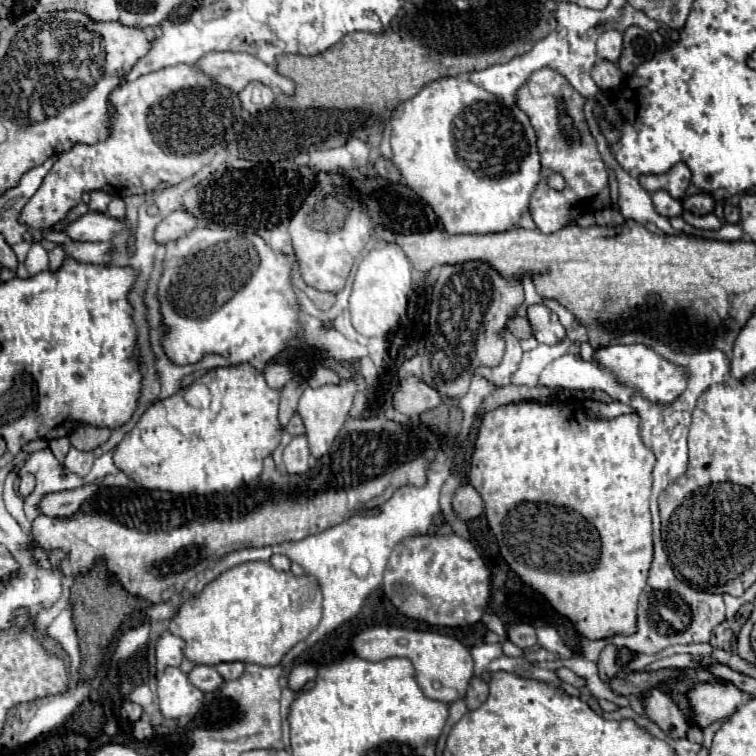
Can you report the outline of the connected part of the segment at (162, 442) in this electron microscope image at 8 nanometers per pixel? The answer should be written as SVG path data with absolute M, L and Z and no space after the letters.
M250 364L228 366L210 370L200 378L210 390L210 404L206 408L194 408L184 400L186 390L178 390L174 396L152 404L136 426L120 440L114 450L114 464L138 486L150 490L166 490L172 494L218 494L234 492L242 484L252 482L260 476L262 460L274 452L280 444L280 422L278 422L278 402L280 392L268 388L264 376Z

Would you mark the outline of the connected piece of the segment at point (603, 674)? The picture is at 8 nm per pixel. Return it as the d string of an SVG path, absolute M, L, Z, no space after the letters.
M606 644L604 650L600 652L600 660L598 660L598 670L600 670L600 678L604 682L610 682L610 678L614 678L616 674L616 646L614 644Z

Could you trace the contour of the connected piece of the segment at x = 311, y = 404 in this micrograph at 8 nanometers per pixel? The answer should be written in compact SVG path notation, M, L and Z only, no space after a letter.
M356 372L352 376L352 380L342 380L336 386L322 386L322 388L310 388L308 386L304 390L304 394L300 396L296 414L300 414L300 418L302 418L304 426L306 426L306 438L308 438L308 444L310 444L310 452L312 452L312 456L316 460L322 458L328 452L328 448L332 446L334 438L342 430L342 426L344 426L344 422L346 422L346 418L350 414L354 394L362 392L362 390L366 390L366 386L364 386L364 380L362 380L360 372Z

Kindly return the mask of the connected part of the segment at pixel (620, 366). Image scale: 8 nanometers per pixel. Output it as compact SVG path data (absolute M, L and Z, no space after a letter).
M634 344L634 346L608 346L596 350L596 362L614 370L620 382L626 382L644 394L644 398L652 402L672 402L680 390L684 390L684 370L680 366L672 366L668 360L660 358L652 348Z

